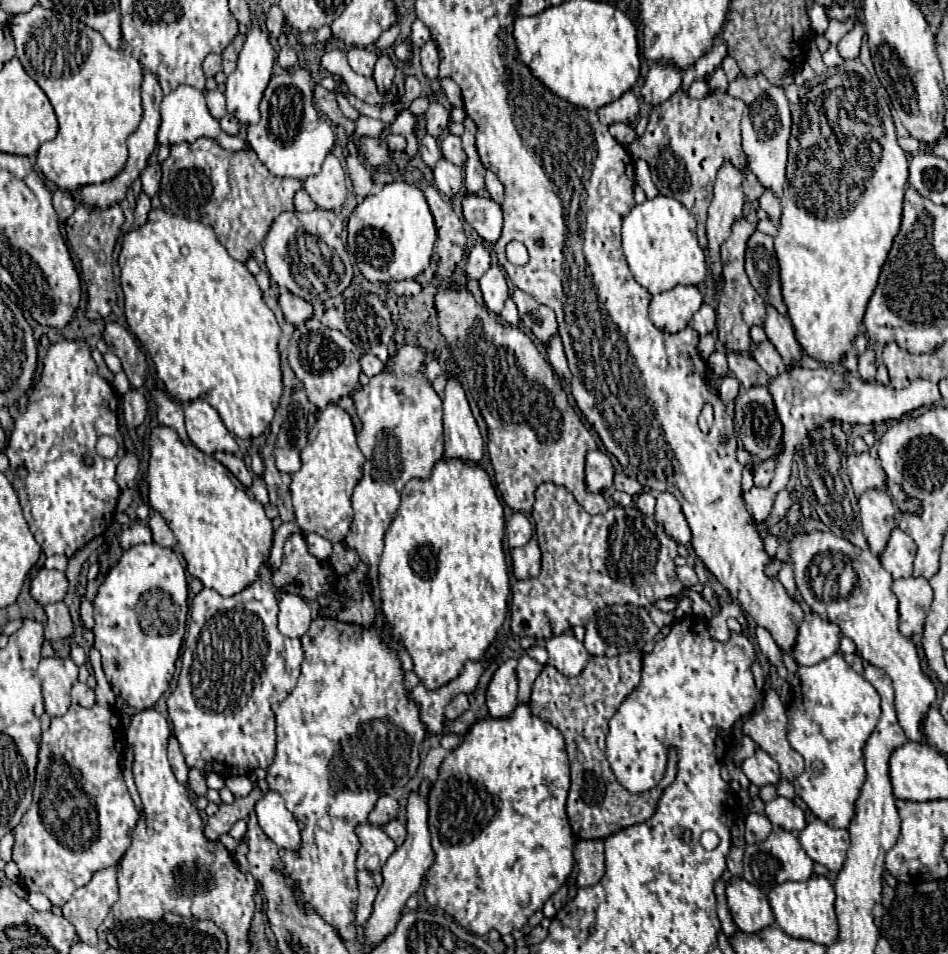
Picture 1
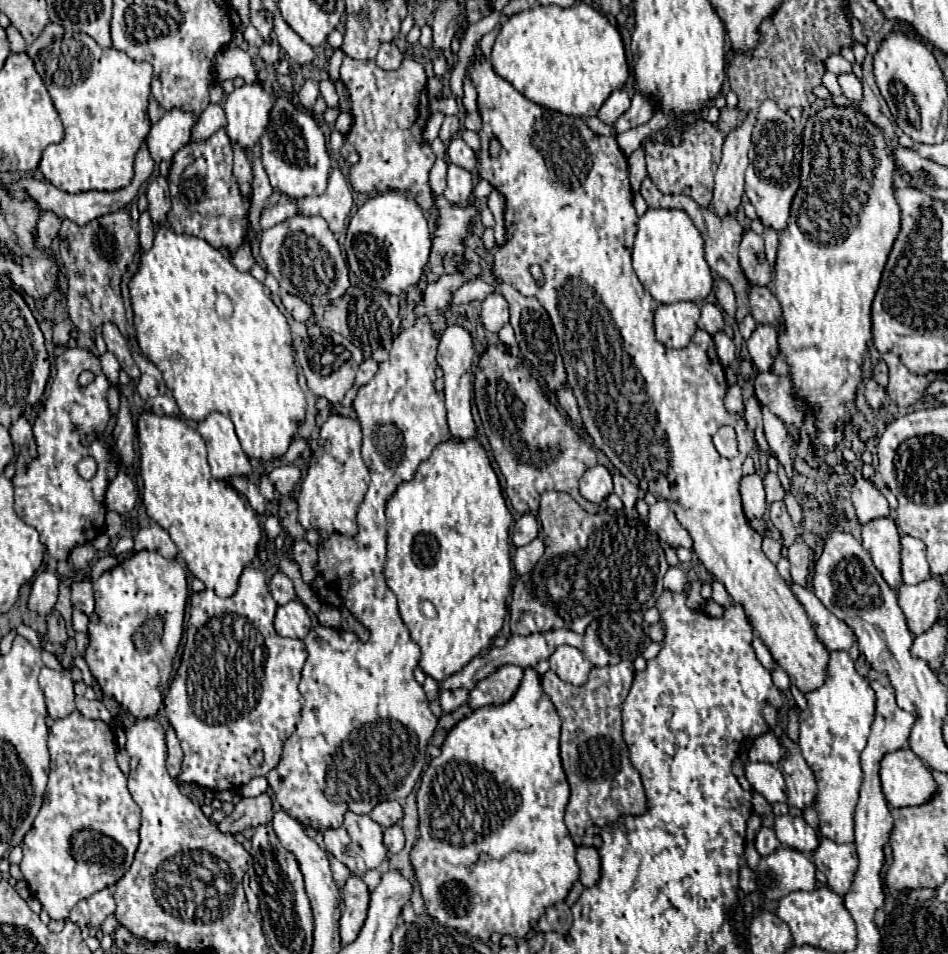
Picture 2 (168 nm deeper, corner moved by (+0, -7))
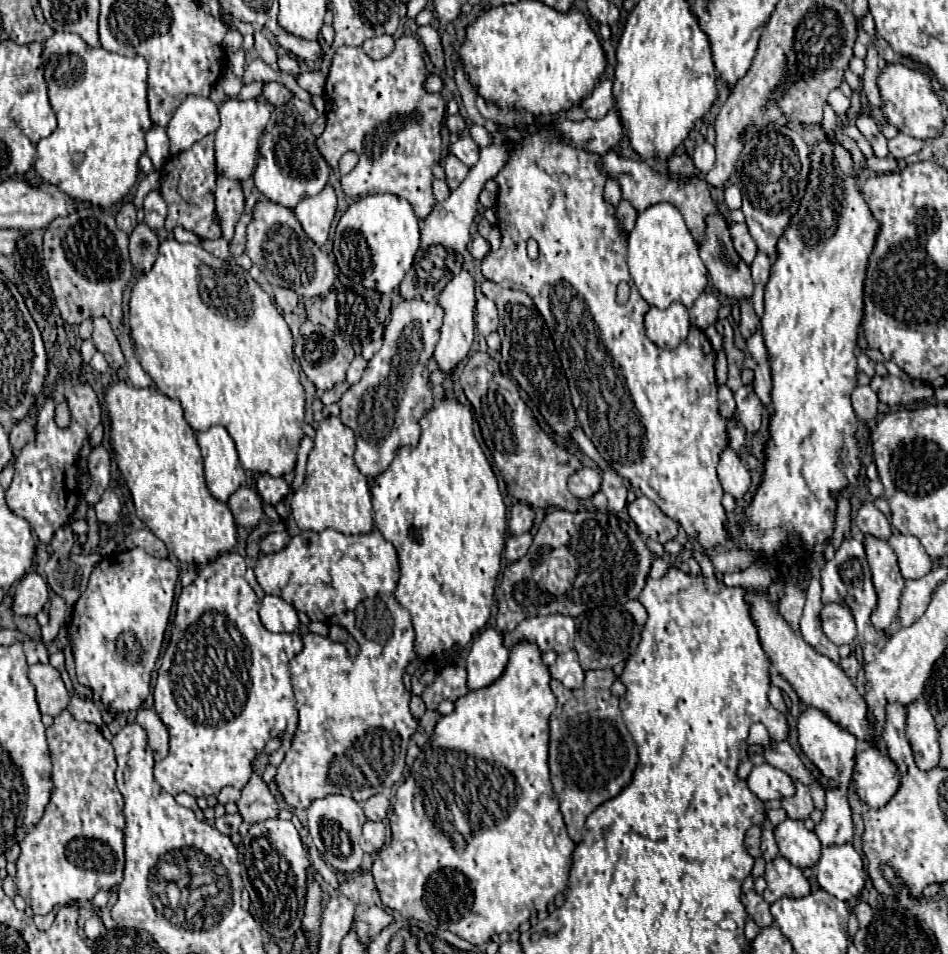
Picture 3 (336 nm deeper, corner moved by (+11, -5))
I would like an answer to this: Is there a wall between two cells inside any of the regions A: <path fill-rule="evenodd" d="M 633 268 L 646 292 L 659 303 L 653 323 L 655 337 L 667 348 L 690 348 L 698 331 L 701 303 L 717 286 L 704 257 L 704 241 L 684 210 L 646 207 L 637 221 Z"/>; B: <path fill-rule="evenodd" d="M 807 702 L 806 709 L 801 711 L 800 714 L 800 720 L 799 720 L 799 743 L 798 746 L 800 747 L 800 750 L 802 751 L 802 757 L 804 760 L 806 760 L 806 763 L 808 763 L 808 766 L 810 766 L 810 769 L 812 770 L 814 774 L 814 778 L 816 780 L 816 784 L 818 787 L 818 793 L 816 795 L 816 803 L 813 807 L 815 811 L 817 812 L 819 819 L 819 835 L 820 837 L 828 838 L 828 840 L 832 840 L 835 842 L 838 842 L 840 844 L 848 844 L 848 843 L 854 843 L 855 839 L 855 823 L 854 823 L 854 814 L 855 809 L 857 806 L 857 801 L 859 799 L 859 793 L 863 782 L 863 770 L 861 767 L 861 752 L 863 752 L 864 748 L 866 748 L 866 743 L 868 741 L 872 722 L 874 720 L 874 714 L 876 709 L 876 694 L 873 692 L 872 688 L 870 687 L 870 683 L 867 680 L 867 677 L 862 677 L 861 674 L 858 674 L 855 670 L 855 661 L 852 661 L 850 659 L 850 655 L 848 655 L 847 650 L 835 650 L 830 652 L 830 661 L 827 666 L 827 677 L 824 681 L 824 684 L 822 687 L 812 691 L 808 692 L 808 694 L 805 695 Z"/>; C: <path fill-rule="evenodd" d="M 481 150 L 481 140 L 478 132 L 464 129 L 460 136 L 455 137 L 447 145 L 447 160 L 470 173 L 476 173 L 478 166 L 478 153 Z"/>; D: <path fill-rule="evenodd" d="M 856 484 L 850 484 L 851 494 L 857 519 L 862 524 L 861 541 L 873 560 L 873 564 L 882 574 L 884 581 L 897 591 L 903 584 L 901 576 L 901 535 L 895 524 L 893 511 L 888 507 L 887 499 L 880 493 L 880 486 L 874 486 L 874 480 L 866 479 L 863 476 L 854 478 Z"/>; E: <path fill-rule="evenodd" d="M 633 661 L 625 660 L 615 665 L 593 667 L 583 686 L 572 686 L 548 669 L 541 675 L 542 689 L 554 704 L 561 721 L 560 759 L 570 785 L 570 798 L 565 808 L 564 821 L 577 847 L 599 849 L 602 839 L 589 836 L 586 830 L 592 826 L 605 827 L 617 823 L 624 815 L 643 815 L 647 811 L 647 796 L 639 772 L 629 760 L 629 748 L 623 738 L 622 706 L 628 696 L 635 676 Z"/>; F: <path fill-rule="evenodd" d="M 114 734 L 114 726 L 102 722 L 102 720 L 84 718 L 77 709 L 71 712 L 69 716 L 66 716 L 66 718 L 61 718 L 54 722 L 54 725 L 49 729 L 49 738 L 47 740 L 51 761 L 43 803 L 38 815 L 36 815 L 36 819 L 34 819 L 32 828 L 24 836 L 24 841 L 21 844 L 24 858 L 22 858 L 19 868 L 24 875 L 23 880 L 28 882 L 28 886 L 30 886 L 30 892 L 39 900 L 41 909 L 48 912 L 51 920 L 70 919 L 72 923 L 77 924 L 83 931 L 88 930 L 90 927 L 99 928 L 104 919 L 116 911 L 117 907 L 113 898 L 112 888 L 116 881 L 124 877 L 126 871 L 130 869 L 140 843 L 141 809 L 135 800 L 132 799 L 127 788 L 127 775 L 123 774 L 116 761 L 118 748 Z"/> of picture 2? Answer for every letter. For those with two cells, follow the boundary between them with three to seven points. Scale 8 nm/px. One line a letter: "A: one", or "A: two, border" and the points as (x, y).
A: two, border (699, 304), (695, 301), (683, 300), (673, 303), (661, 303), (659, 305)
B: one
C: two, border (460, 136), (468, 145), (477, 154)
D: two, border (891, 516), (875, 517), (862, 525)
E: one
F: two, border (111, 888), (104, 887), (82, 898), (69, 911), (69, 918)

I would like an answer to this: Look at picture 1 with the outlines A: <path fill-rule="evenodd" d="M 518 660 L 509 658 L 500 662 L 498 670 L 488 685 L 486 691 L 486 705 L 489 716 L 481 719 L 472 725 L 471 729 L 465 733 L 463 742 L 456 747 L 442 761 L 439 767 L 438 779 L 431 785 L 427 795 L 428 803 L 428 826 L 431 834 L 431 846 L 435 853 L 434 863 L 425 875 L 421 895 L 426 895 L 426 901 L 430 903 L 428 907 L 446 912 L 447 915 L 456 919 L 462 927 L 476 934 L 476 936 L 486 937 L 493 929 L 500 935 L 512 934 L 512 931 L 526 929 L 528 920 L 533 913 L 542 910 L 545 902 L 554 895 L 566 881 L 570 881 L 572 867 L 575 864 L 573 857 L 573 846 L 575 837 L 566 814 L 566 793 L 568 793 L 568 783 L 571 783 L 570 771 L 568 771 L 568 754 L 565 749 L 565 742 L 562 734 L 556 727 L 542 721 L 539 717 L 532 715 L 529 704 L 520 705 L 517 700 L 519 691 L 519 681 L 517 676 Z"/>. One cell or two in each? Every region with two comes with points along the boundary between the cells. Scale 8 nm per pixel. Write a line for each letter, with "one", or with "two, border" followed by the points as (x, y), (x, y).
A: two, border (518, 703), (506, 718), (492, 718), (489, 716)

